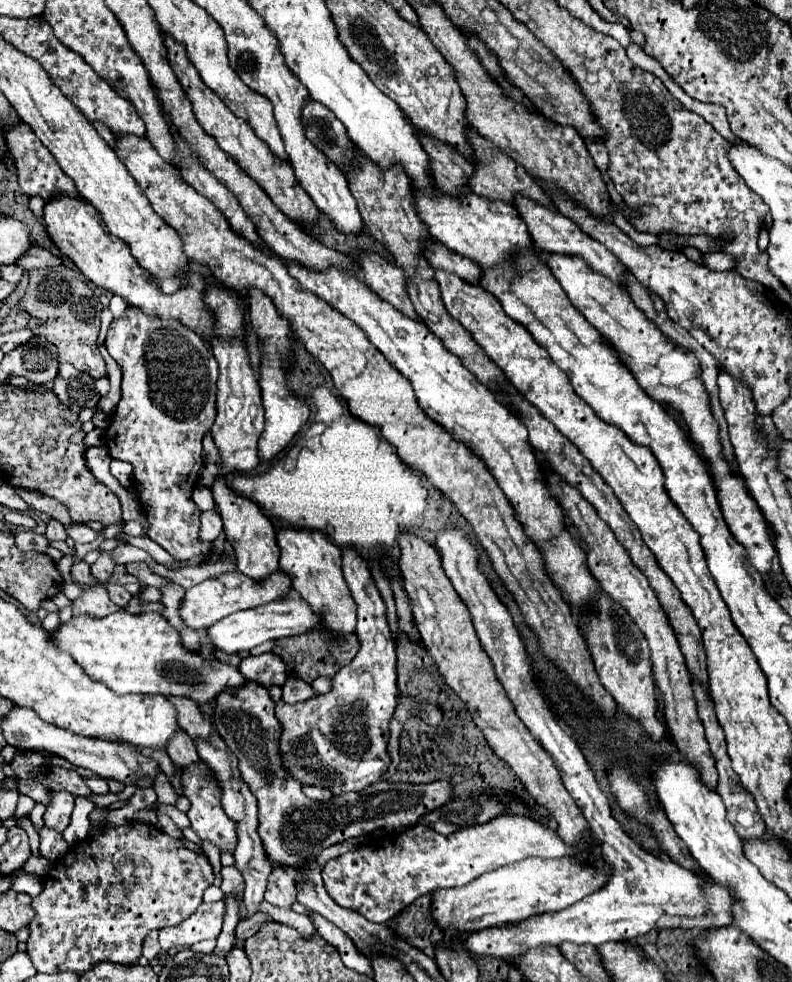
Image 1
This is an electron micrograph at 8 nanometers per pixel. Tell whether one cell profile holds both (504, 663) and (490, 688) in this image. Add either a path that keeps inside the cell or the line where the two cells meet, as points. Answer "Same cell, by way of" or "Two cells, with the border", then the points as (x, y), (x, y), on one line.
Two cells, with the border (472, 620), (483, 650), (491, 659), (501, 686), (505, 689), (509, 700), (513, 702), (517, 716), (528, 728)

